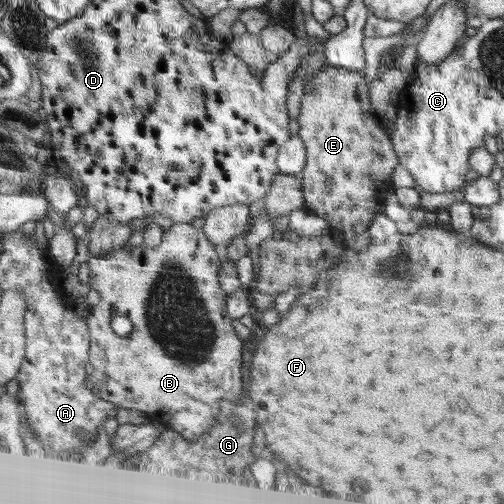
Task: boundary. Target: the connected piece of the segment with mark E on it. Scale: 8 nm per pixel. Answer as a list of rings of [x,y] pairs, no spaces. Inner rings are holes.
[[[326,67],[314,74],[306,84],[305,93],[301,98],[300,113],[296,120],[300,125],[298,136],[302,138],[307,150],[307,161],[295,176],[302,183],[307,210],[328,221],[330,227],[342,230],[345,240],[352,243],[356,240],[356,234],[364,232],[372,224],[378,205],[385,203],[380,202],[380,198],[385,198],[386,192],[389,192],[388,188],[393,181],[390,176],[400,165],[398,154],[392,150],[386,132],[374,118],[372,106],[368,102],[368,86],[362,72]]]

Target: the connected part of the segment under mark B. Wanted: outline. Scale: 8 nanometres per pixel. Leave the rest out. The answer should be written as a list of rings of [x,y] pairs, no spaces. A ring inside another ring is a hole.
[[[174,223],[169,229],[164,230],[162,242],[156,247],[149,247],[142,243],[140,246],[127,244],[120,247],[105,257],[91,257],[87,263],[90,269],[88,285],[91,290],[100,293],[100,300],[94,308],[90,309],[88,325],[91,326],[91,363],[93,368],[102,370],[108,377],[106,386],[98,393],[100,398],[114,403],[119,408],[134,409],[148,414],[156,414],[163,426],[183,434],[188,441],[196,441],[200,435],[208,433],[216,425],[220,415],[220,404],[241,403],[240,392],[242,392],[242,374],[240,374],[240,364],[242,364],[242,340],[236,336],[232,328],[233,318],[226,314],[226,293],[222,284],[218,284],[218,274],[220,274],[220,260],[216,254],[216,248],[203,229],[192,227],[191,223]],[[115,316],[128,316],[132,321],[133,329],[126,337],[118,336],[112,330],[110,322]]]

